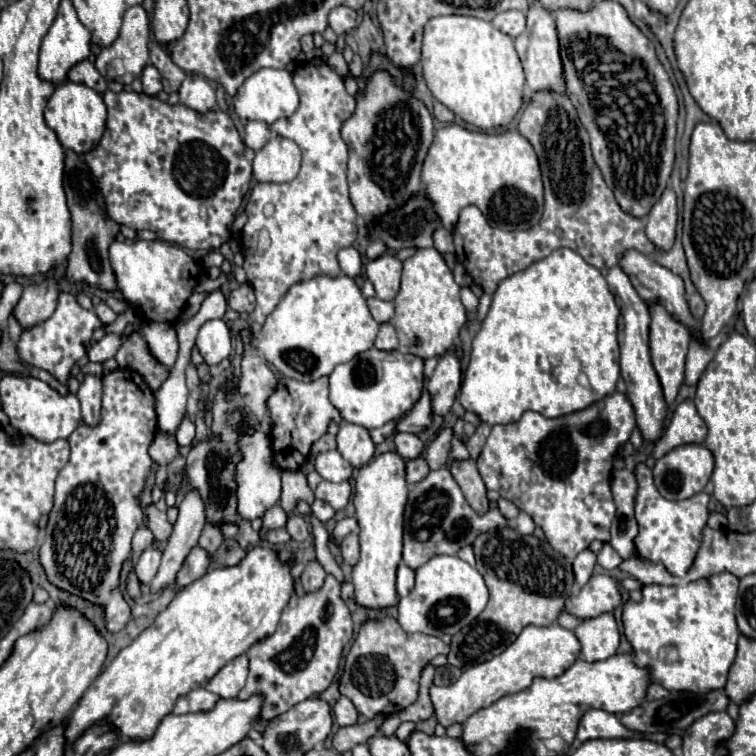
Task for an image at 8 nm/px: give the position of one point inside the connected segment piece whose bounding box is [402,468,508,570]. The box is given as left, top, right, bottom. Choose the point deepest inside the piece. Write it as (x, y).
(438, 520)

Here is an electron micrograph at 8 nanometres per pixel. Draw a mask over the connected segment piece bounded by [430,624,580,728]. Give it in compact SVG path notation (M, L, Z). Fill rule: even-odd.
M552 624L546 628L526 626L520 636L498 656L488 662L470 666L462 672L462 676L450 686L432 686L430 698L434 704L434 714L438 724L444 728L452 724L464 724L472 712L486 708L500 700L502 696L516 694L532 684L534 678L556 678L566 672L580 654L580 642L572 630L562 628L560 624Z

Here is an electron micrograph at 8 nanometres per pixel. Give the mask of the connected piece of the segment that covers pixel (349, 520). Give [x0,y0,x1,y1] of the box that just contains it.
[332,516,358,544]

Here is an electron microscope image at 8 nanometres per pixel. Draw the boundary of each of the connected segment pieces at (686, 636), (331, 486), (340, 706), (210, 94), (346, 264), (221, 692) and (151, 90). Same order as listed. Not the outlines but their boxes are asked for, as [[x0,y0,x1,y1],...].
[[622,572,740,692],[314,480,350,510],[334,696,358,726],[180,74,216,114],[338,246,362,278],[206,654,248,700],[142,66,162,96]]

